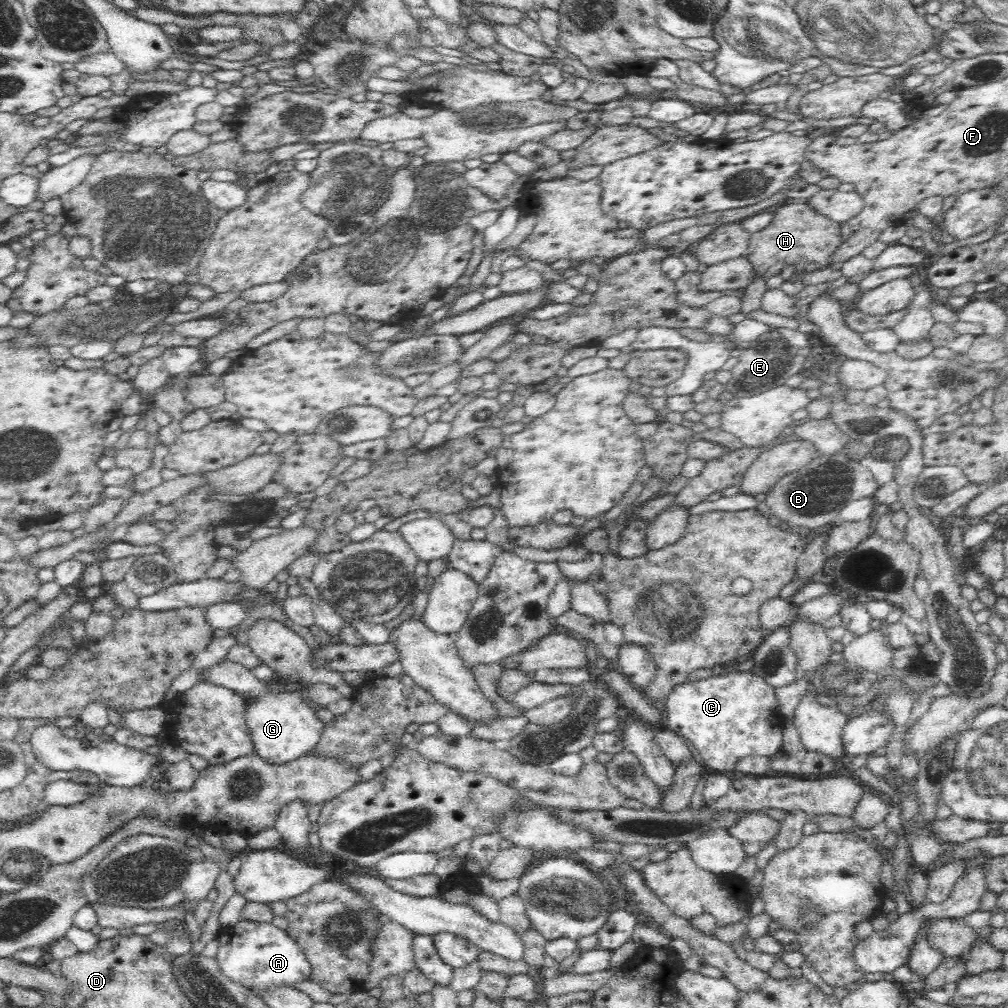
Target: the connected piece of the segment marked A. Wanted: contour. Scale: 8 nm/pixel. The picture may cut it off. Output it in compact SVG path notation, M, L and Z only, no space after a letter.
M241 919L234 926L222 927L217 936L219 949L215 956L221 973L232 982L241 984L255 995L260 990L270 990L276 986L291 986L306 982L312 974L312 967L296 942L288 938L288 933L272 923L252 922Z

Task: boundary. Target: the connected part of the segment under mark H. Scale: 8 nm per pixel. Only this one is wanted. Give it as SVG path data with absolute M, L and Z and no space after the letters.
M798 201L798 203L781 204L781 207L774 214L772 213L772 222L766 228L760 229L760 232L751 234L745 258L752 263L756 275L767 280L771 276L780 274L785 267L790 265L796 267L796 275L826 269L832 265L832 255L840 248L840 244L842 244L841 224L818 213L805 201Z

